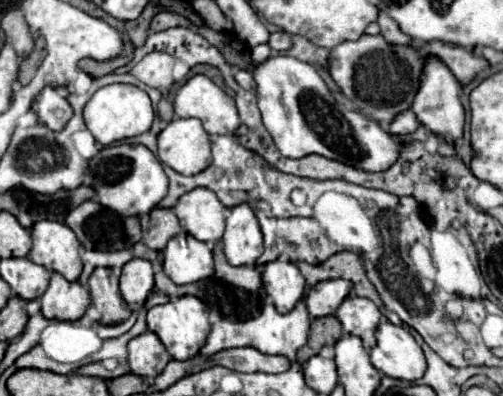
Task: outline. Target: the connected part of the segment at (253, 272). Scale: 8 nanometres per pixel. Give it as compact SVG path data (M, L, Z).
M216 245L214 247L214 277L230 283L230 285L236 285L236 287L242 287L242 289L248 289L252 293L256 293L260 287L262 287L262 273L258 267L234 267L226 261L224 253L222 253L222 247Z

